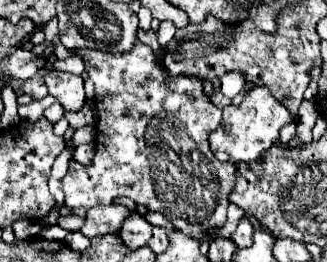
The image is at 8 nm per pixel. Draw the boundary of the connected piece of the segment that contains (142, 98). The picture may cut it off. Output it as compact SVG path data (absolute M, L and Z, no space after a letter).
M138 40L134 42L134 48L124 54L80 50L80 56L86 60L86 72L96 86L96 154L90 166L70 160L68 174L62 178L66 206L72 210L90 210L94 206L108 206L118 196L128 196L136 204L164 214L180 232L192 238L200 238L210 228L222 226L226 222L226 208L230 204L228 196L236 186L238 168L234 164L220 162L210 152L208 136L222 122L222 110L218 110L202 92L202 82L182 76L164 80L162 68L154 58L152 48Z

